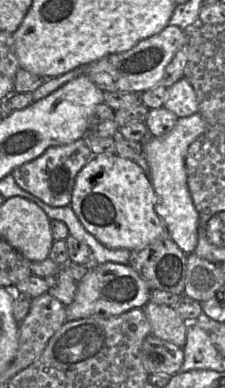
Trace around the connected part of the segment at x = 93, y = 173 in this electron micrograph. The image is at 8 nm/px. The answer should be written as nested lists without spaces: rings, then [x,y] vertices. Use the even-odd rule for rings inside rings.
[[[104,153],[93,155],[92,158],[87,162],[87,164],[82,168],[79,174],[76,177],[75,185],[72,192],[72,199],[70,206],[74,210],[75,214],[85,227],[85,229],[95,236],[99,242],[105,245],[108,248],[124,248],[130,251],[142,250],[156,239],[162,236],[168,236],[165,223],[160,218],[158,213],[156,212],[156,204],[157,204],[157,192],[152,183],[152,173],[151,179],[149,179],[144,173],[143,169],[136,163],[136,161],[122,158],[117,154],[112,153]]]

